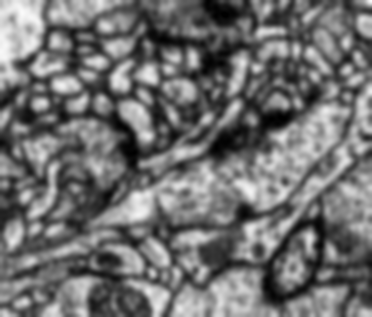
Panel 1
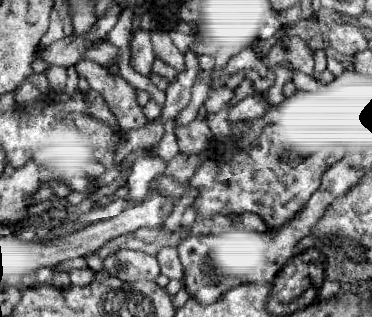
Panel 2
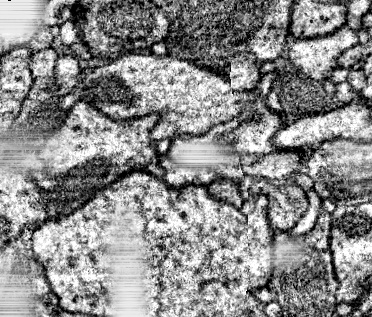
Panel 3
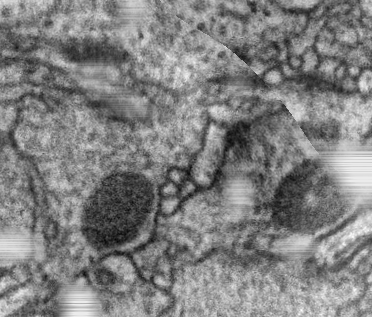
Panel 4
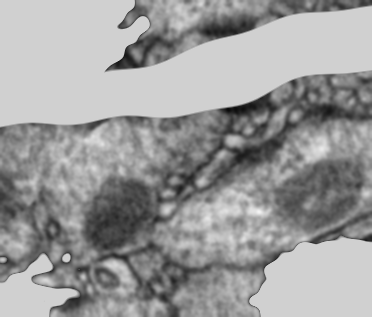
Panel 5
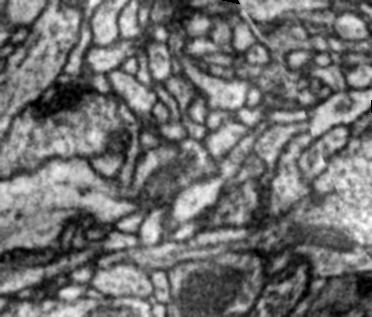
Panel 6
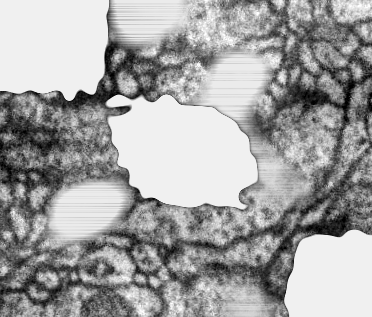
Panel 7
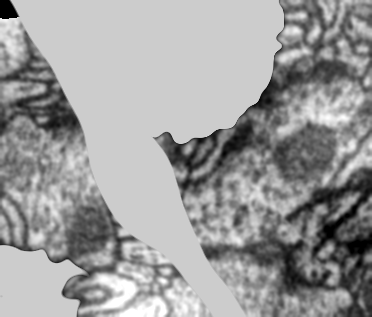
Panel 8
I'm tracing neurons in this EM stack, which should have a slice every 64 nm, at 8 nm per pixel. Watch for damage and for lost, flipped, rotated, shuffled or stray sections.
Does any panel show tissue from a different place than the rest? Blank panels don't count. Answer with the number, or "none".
3

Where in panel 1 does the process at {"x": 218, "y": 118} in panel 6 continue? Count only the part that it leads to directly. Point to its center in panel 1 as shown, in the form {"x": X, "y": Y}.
{"x": 255, "y": 84}

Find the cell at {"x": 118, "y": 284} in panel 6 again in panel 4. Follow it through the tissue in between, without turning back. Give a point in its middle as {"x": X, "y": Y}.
{"x": 117, "y": 274}

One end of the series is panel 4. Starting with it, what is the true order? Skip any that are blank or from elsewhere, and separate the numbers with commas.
4, 5, 8, 7, 1, 2, 6

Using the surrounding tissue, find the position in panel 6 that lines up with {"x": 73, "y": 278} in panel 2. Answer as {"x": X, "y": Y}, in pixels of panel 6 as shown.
{"x": 50, "y": 300}

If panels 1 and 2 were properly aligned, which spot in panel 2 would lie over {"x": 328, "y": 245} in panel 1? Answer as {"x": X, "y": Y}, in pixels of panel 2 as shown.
{"x": 339, "y": 257}

